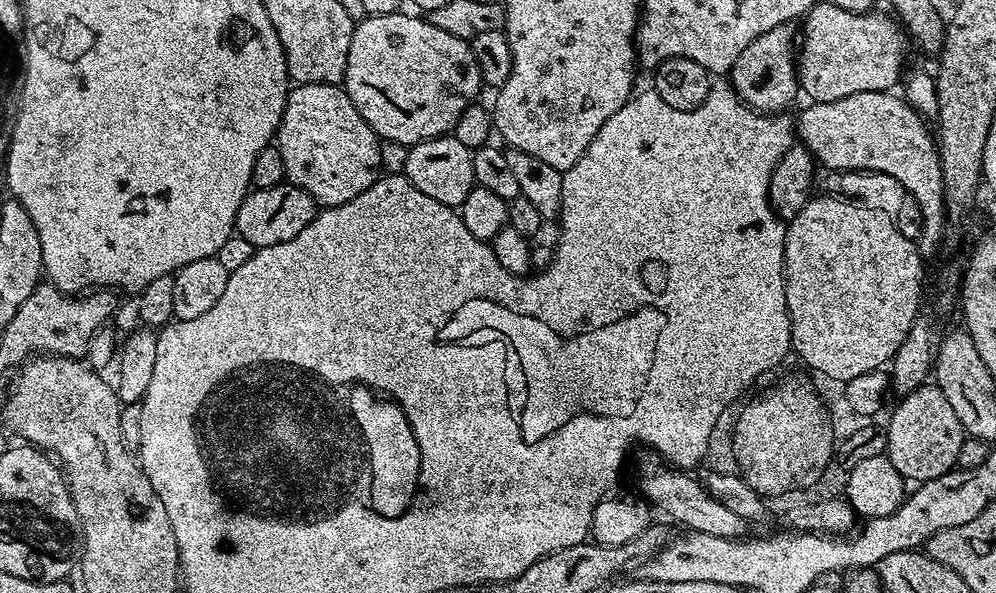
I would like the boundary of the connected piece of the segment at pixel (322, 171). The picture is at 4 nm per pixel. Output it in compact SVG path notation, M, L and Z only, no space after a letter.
M339 84L295 85L288 93L286 110L274 137L275 147L282 154L282 162L286 162L287 183L306 190L306 194L310 194L317 205L325 208L333 208L342 202L350 202L350 198L358 198L362 190L380 179L380 141L376 131L365 122L362 114L358 114L354 102L350 102Z

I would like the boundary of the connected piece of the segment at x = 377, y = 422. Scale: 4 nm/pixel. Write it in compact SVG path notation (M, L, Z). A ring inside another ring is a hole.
M372 390L356 392L351 402L359 423L364 424L369 448L372 448L372 472L376 472L376 480L372 480L372 496L376 496L376 508L384 508L384 512L400 512L404 500L408 500L408 492L412 492L412 476L416 476L418 442L412 427L395 401L380 397Z

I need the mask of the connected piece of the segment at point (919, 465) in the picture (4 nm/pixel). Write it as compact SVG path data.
M929 382L903 397L899 403L892 412L892 421L886 424L886 455L890 462L894 462L894 470L898 470L898 474L902 474L908 482L933 480L951 472L956 467L958 450L962 450L966 433L962 422L958 422L958 414L954 414L950 407L946 394L942 394L935 383Z

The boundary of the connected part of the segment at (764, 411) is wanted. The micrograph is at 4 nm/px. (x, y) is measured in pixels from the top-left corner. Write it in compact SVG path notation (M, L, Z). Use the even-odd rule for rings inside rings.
M792 376L789 380L780 380L773 388L768 388L764 392L764 396L760 396L756 400L756 404L748 404L736 416L736 429L732 432L732 456L736 459L734 465L735 471L738 475L751 486L758 495L765 498L771 496L784 496L787 492L796 492L803 484L808 484L811 480L820 480L824 476L824 471L828 468L828 463L831 465L834 460L834 449L838 443L838 436L832 433L832 420L828 417L828 408L824 405L822 397L816 393L816 388L804 376Z

